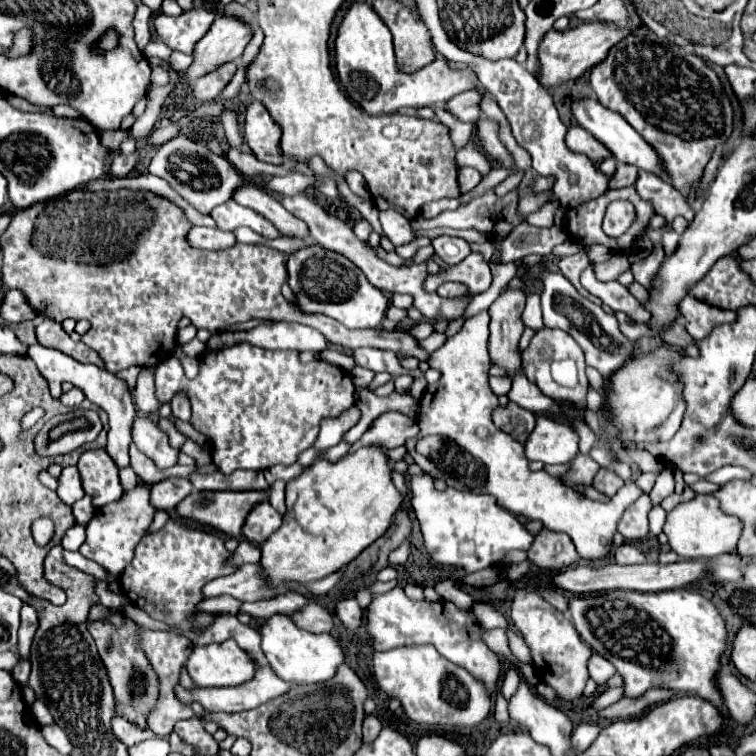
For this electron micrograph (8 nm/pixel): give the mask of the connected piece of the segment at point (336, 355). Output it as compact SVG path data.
M327 348L323 352L321 352L320 358L348 372L352 371L355 365L352 356L341 353L334 348Z

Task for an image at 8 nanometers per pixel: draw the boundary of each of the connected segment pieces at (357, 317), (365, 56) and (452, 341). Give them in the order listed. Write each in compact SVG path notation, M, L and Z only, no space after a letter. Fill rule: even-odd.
M310 245L294 251L288 257L288 285L298 297L298 305L306 313L324 313L340 321L348 329L378 327L388 309L388 295L370 285L370 281L358 271L344 255L324 249L322 245ZM334 285L334 289L332 289Z
M354 3L338 29L336 69L350 99L370 115L392 115L402 107L438 107L454 95L474 89L478 83L476 75L468 67L452 71L444 59L434 59L412 75L398 71L390 29L368 3Z
M488 311L468 317L462 329L430 355L428 365L438 369L442 377L436 383L436 391L424 393L420 399L418 437L438 433L454 441L466 457L454 457L452 469L440 469L430 459L424 459L414 451L412 439L406 441L406 449L422 469L430 471L430 475L446 485L472 493L490 493L510 513L526 519L538 519L546 529L566 533L574 541L582 559L606 559L622 513L643 493L630 481L610 499L610 503L600 503L570 491L560 483L560 479L550 477L546 471L532 473L528 469L528 461L522 459L522 445L502 429L494 427L490 419L490 411L498 405L498 399L488 385L488 321Z

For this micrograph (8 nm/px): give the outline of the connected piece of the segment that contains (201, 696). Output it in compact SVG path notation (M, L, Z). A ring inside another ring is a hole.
M266 665L256 671L256 675L238 687L216 687L216 689L184 689L182 685L174 687L176 697L184 705L200 703L208 711L224 711L236 713L254 709L290 689L290 683L280 681L278 675Z

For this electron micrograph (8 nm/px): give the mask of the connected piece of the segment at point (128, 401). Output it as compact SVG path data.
M38 343L30 345L26 355L36 363L40 375L48 381L50 393L55 399L59 400L63 393L61 384L64 381L70 381L72 385L76 385L84 391L86 399L90 399L92 403L96 403L98 407L102 407L108 413L110 431L108 431L106 451L118 467L128 467L130 465L128 447L132 443L132 423L134 423L134 417L136 417L136 407L134 407L132 393L130 393L126 381L122 381L120 377L116 377L114 373L110 373L106 369L100 369L96 365L84 365L84 363L80 363L80 361L76 361L76 359L56 351L56 349L50 349L50 347L44 347L44 345L38 345Z

